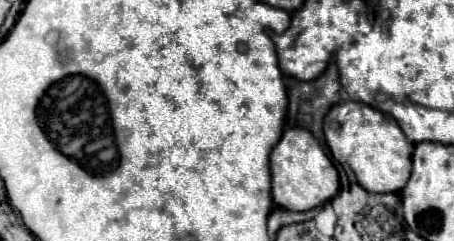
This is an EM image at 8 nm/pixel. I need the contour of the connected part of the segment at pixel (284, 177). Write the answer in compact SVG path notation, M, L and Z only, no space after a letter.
M289 128L283 132L279 144L271 152L273 200L285 210L305 212L327 204L339 192L339 172L329 156L319 146L317 138L303 128Z

